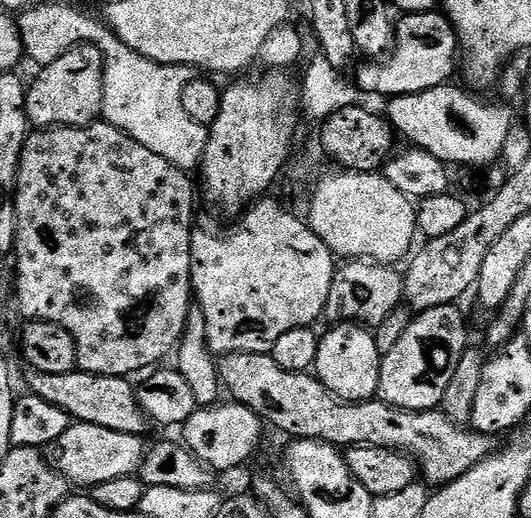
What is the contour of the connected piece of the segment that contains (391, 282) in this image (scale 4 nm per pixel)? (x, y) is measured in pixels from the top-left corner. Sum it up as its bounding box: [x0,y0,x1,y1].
[323,260,404,326]

